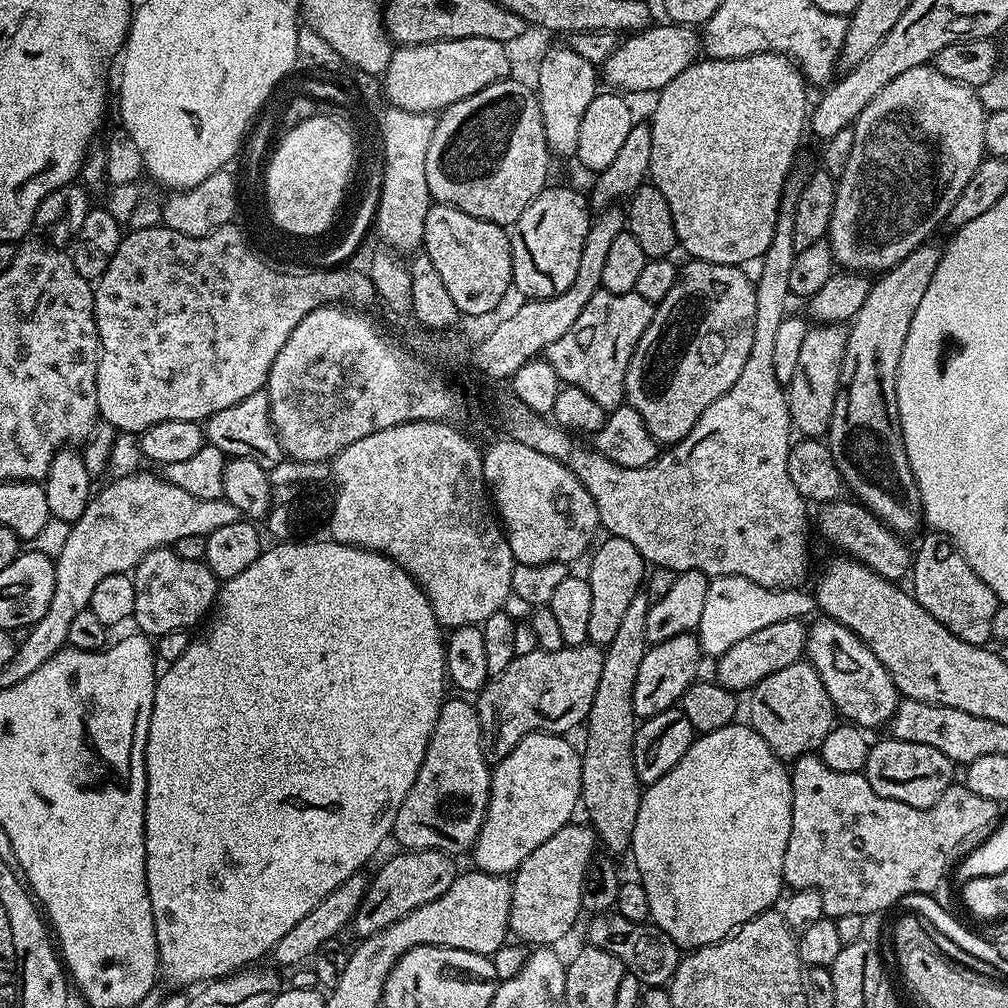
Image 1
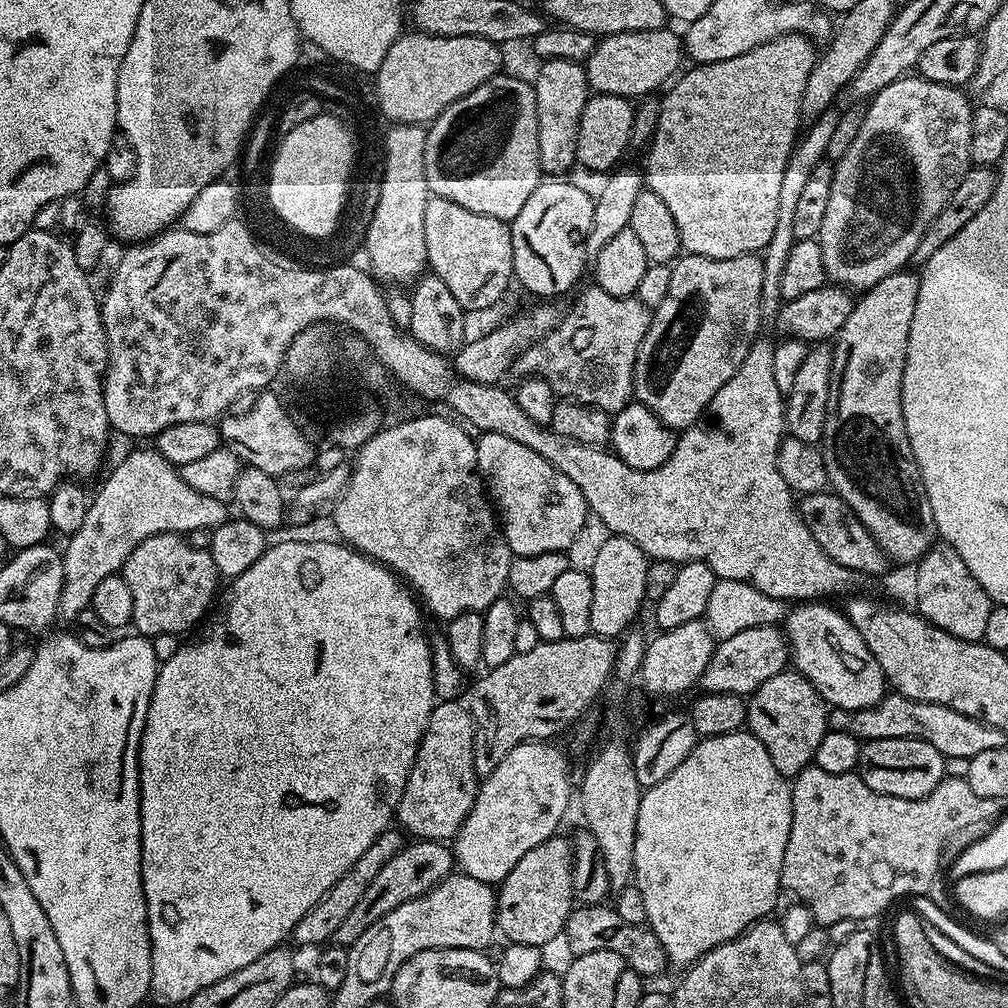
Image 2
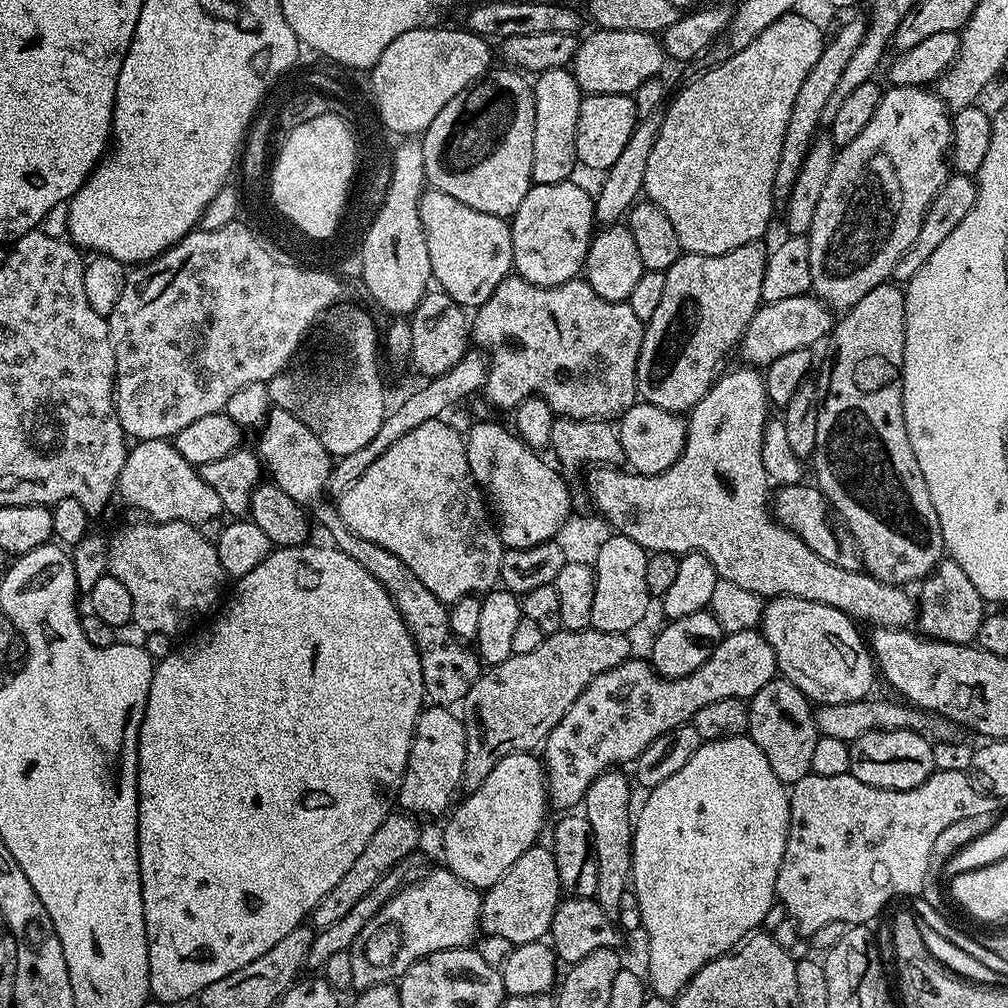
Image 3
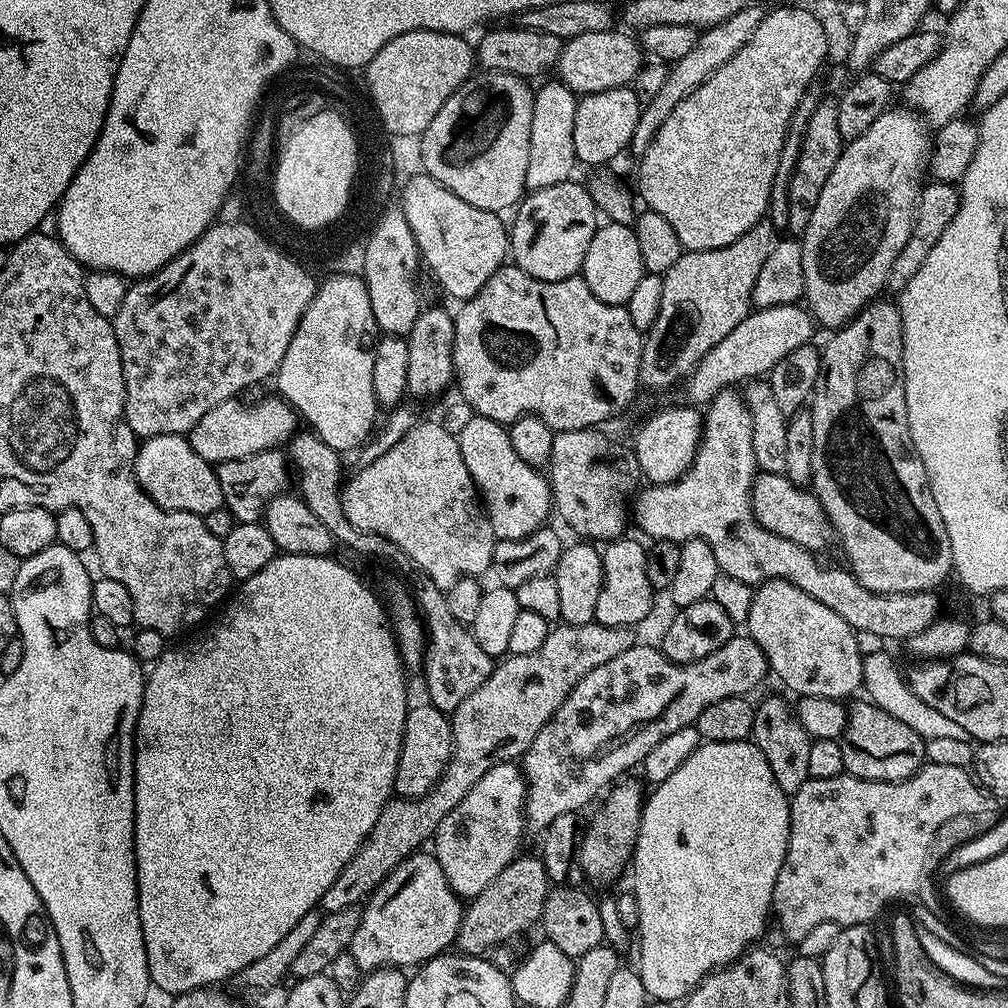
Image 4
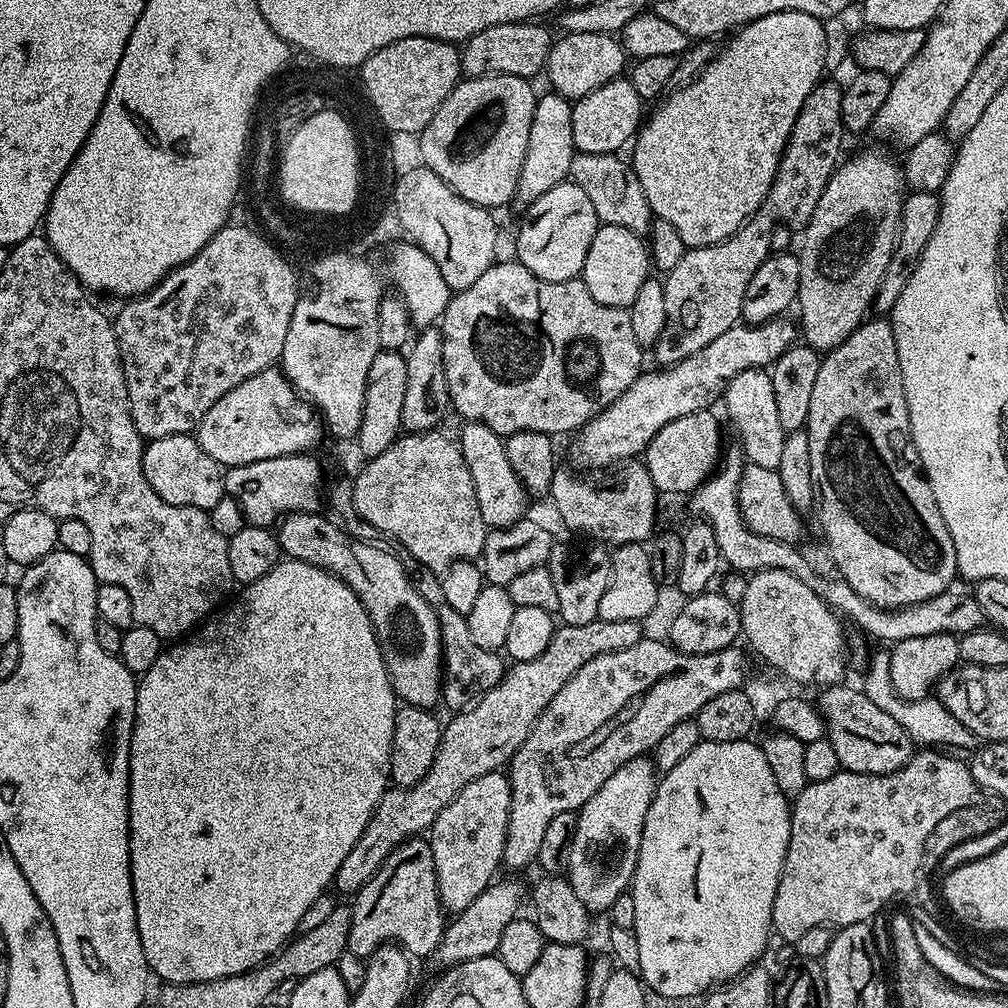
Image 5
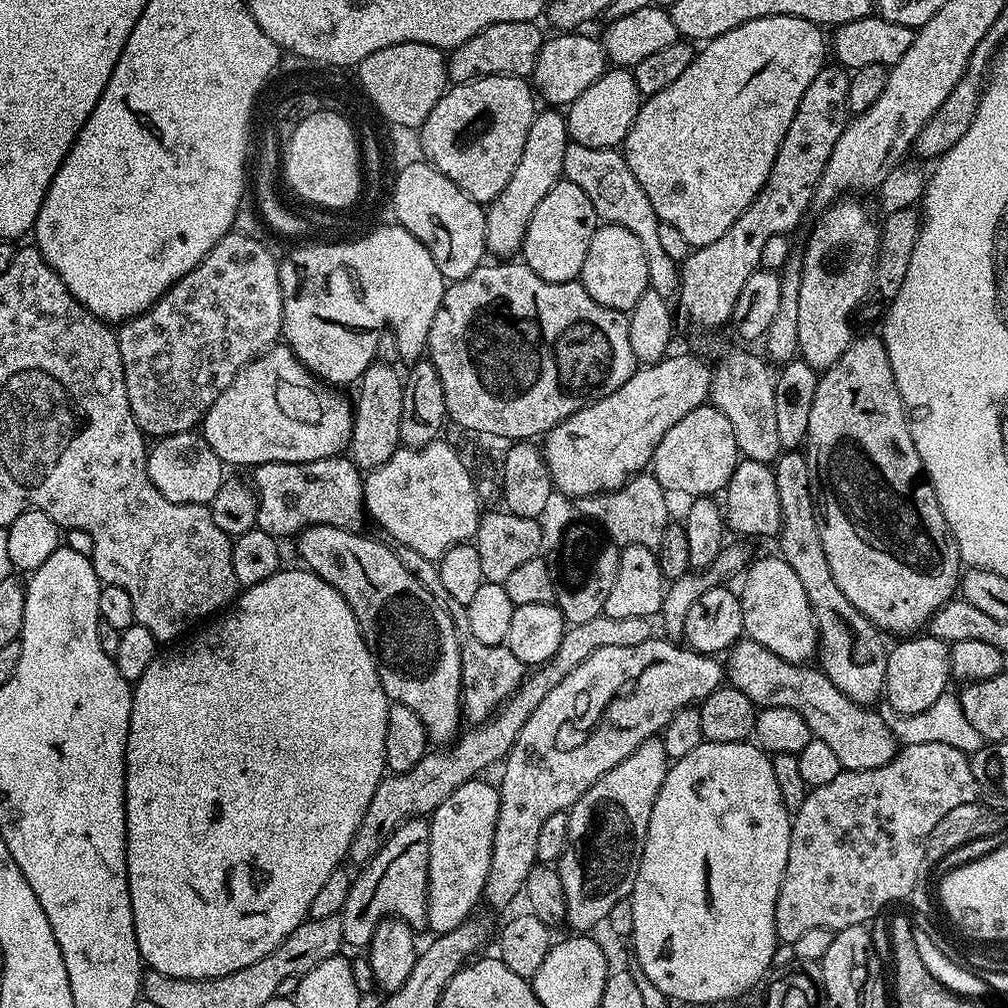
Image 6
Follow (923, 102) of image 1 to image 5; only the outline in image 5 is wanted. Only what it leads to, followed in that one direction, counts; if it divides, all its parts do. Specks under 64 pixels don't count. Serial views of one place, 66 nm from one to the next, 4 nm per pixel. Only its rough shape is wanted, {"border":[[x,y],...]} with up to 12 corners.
{"border":[[848,157],[802,230],[798,328],[831,352],[890,266],[906,185]]}

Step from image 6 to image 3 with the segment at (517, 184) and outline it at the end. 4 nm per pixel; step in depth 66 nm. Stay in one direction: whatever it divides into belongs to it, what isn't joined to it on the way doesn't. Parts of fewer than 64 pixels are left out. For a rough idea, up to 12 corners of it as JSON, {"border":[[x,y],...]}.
{"border":[[568,68],[535,77],[533,184],[578,168],[582,93]]}

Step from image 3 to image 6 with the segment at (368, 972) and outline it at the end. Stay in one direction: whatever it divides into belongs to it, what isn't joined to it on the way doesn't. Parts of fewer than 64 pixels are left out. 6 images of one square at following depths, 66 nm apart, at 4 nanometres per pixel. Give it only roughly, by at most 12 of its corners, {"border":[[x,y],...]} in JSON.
{"border":[[409,818],[355,873],[344,943],[387,916],[428,923],[429,821]]}

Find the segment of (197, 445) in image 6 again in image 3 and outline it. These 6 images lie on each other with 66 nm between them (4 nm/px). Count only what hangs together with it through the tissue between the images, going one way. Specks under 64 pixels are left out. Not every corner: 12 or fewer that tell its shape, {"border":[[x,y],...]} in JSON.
{"border":[[168,440],[128,449],[119,499],[156,523],[224,512]]}

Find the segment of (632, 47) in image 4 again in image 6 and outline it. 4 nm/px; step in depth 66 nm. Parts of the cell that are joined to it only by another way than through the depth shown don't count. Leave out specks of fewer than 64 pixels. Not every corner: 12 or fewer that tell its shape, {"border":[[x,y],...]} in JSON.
{"border":[[583,31],[552,34],[530,83],[567,106],[606,71],[604,46]]}

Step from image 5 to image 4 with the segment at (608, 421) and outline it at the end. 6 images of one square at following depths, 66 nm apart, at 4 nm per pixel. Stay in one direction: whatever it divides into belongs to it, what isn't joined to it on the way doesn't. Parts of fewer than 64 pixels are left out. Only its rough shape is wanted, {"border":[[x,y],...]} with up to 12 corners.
{"border":[[799,303],[749,312],[687,377],[689,401],[767,377],[813,343]]}

